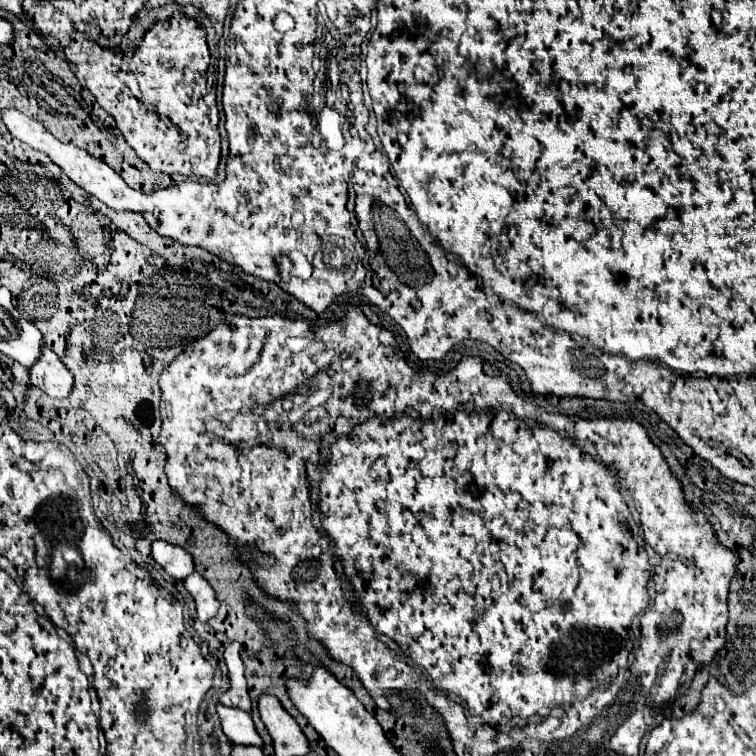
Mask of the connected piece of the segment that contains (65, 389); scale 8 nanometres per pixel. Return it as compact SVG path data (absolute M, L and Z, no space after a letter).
M48 347L42 349L42 357L32 365L30 381L52 399L64 399L74 389L74 375Z

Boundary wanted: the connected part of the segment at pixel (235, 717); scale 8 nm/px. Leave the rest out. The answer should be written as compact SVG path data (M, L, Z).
M218 705L218 717L222 721L222 729L226 737L236 743L236 745L254 745L254 747L264 747L264 741L260 739L254 721L250 713L244 713L234 707L224 707Z

